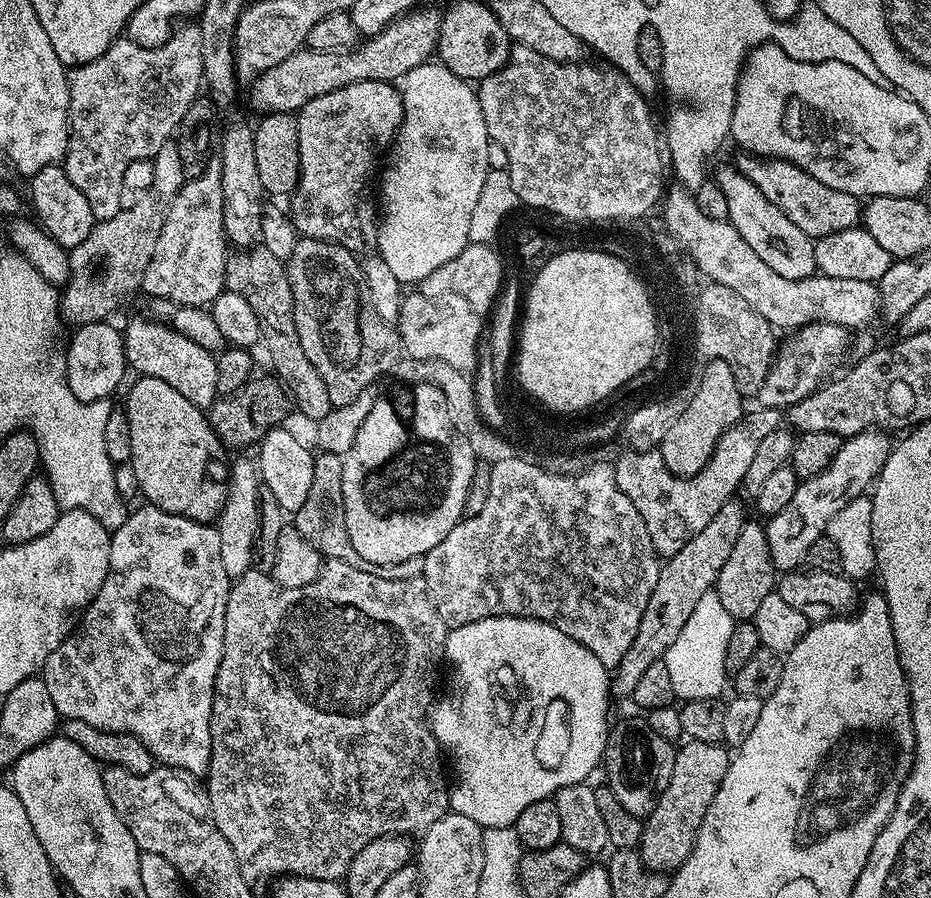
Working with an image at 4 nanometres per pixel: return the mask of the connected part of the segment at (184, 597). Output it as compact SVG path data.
M143 506L131 513L128 521L121 528L115 529L111 533L112 545L110 546L110 570L106 582L102 582L102 590L98 590L96 597L92 599L92 603L82 613L77 625L67 638L58 646L58 650L54 650L54 654L50 654L50 658L45 662L42 669L42 677L48 690L50 690L51 701L54 702L57 714L64 720L81 720L82 722L90 722L90 726L98 726L102 730L110 730L111 732L129 732L140 739L144 745L150 750L150 754L165 768L177 768L178 770L186 770L192 776L197 778L203 777L210 766L210 750L212 749L212 739L210 738L210 714L212 713L212 695L214 694L214 685L216 685L216 675L218 674L218 666L222 662L222 650L224 649L224 627L226 626L226 602L228 601L228 590L230 587L230 578L226 574L226 566L222 566L222 538L220 537L219 527L212 524L199 524L190 518L182 518L175 516L169 512L164 512L160 508L151 506Z

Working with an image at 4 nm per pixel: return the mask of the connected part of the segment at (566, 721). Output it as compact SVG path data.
M495 616L495 617L494 617L494 618L482 618L482 619L481 619L481 620L479 620L479 621L478 621L478 622L470 622L470 623L469 623L469 624L467 624L467 625L466 625L466 626L458 626L458 627L457 627L457 628L454 628L454 629L451 629L451 631L449 631L449 633L448 633L448 641L447 641L447 642L446 642L446 646L445 646L445 647L444 647L444 654L445 654L445 657L446 657L446 660L447 660L447 663L448 663L448 664L449 664L449 665L450 665L450 664L451 664L451 663L452 663L452 680L453 680L453 682L454 682L454 683L456 683L456 692L448 692L448 693L446 693L446 694L445 694L445 696L444 696L444 697L442 697L442 696L443 696L443 695L441 695L441 696L440 696L440 697L439 697L439 699L437 699L437 700L436 700L436 701L435 701L435 704L434 704L434 707L433 707L433 709L432 709L432 711L431 711L431 713L430 713L430 719L431 719L431 722L432 722L432 733L433 733L433 734L434 734L434 738L435 738L435 739L436 739L436 741L438 741L438 742L439 742L439 743L440 743L440 747L441 747L441 749L444 749L444 750L446 750L446 752L447 752L447 755L448 755L448 752L449 752L449 754L450 754L450 755L452 755L452 764L453 764L453 766L454 766L454 767L456 767L456 780L455 780L455 776L454 776L454 783L453 783L453 784L452 784L452 785L451 785L451 788L450 788L450 808L451 808L451 811L454 811L454 812L457 812L457 813L458 813L458 814L462 814L462 815L463 815L463 816L465 816L465 817L466 817L466 818L474 818L474 822L478 822L478 823L479 823L479 824L480 824L480 826L481 826L481 828L483 828L483 829L486 829L486 828L510 828L510 827L513 827L513 825L515 825L515 822L516 822L516 819L517 819L517 818L518 818L518 814L522 814L522 810L526 810L526 806L530 806L530 802L538 802L538 801L539 801L539 800L547 800L547 799L549 799L549 798L552 798L552 797L555 797L555 795L556 795L556 792L557 792L557 791L558 791L558 790L562 790L562 789L563 789L563 788L565 788L565 787L566 787L566 786L574 786L574 785L575 785L575 784L582 784L582 783L585 783L585 781L587 781L587 780L588 780L588 779L589 779L589 777L588 777L588 775L590 775L590 774L591 774L591 772L592 772L592 771L594 771L594 770L595 770L595 768L596 768L596 771L597 771L597 769L599 769L599 768L600 768L600 767L601 767L601 764L602 764L602 761L603 761L603 759L604 759L604 749L605 749L605 748L607 748L607 746L608 746L608 733L609 733L609 731L610 731L610 719L609 719L609 720L608 720L608 700L609 700L609 701L610 701L610 672L609 672L609 669L607 669L607 668L604 668L604 667L603 667L603 666L602 666L602 662L598 662L598 658L597 658L597 657L596 657L596 656L595 656L595 655L594 655L594 654L590 654L590 650L586 650L586 646L582 646L582 645L581 645L581 644L579 644L579 643L578 643L578 642L574 642L574 638L570 638L570 637L569 637L569 636L567 636L567 635L566 635L566 634L562 634L562 630L558 630L558 629L557 629L557 628L556 628L556 627L554 627L554 625L553 625L553 624L547 624L547 623L546 623L546 622L542 622L542 621L541 621L541 620L528 620L528 619L526 619L526 618L525 618L525 617L524 617L524 616Z

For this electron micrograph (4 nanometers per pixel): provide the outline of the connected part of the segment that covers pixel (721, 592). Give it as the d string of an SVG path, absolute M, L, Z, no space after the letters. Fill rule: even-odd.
M746 522L742 534L734 541L734 550L730 558L722 565L722 574L718 574L714 591L722 601L724 609L732 615L733 621L752 622L758 614L758 605L769 596L778 583L778 573L772 565L768 546L768 529L763 523Z

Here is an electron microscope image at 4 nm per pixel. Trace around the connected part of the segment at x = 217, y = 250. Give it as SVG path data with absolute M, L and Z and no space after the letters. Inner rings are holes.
M208 166L200 177L189 179L183 190L174 198L166 214L162 234L158 238L154 258L150 258L150 266L146 266L143 291L145 293L148 291L149 297L168 299L175 305L204 308L216 301L221 292L225 291L224 275L228 269L229 255L230 241L224 234L224 199L220 169L216 166Z

